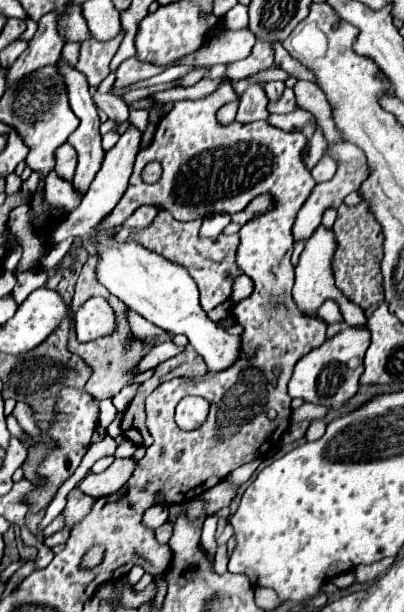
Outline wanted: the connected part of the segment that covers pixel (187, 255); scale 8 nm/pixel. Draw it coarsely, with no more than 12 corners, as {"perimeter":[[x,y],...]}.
{"perimeter":[[160,209],[152,225],[122,229],[184,265],[210,311],[232,295],[240,235],[202,239],[202,219],[182,223]]}

